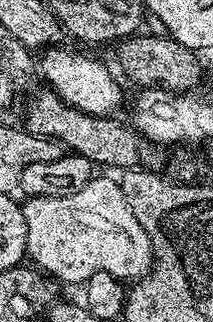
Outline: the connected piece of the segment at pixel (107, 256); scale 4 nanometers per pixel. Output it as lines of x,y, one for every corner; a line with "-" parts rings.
99,176
96,181
98,185
98,193
90,193
91,191
83,191
68,194
66,197
31,197
22,205
24,211
24,223
28,223
28,243
26,244
26,252
31,261
43,274
49,275
51,278
62,281
78,281
78,283
85,283
88,278
97,273
107,273
119,279
141,279
150,271
150,266
154,263
154,256
152,255
152,247
148,235
144,231
144,227
140,227
140,223
136,223
136,215
132,215
132,207
128,207
128,199
124,199
124,191
121,184
117,180
114,181
110,177

